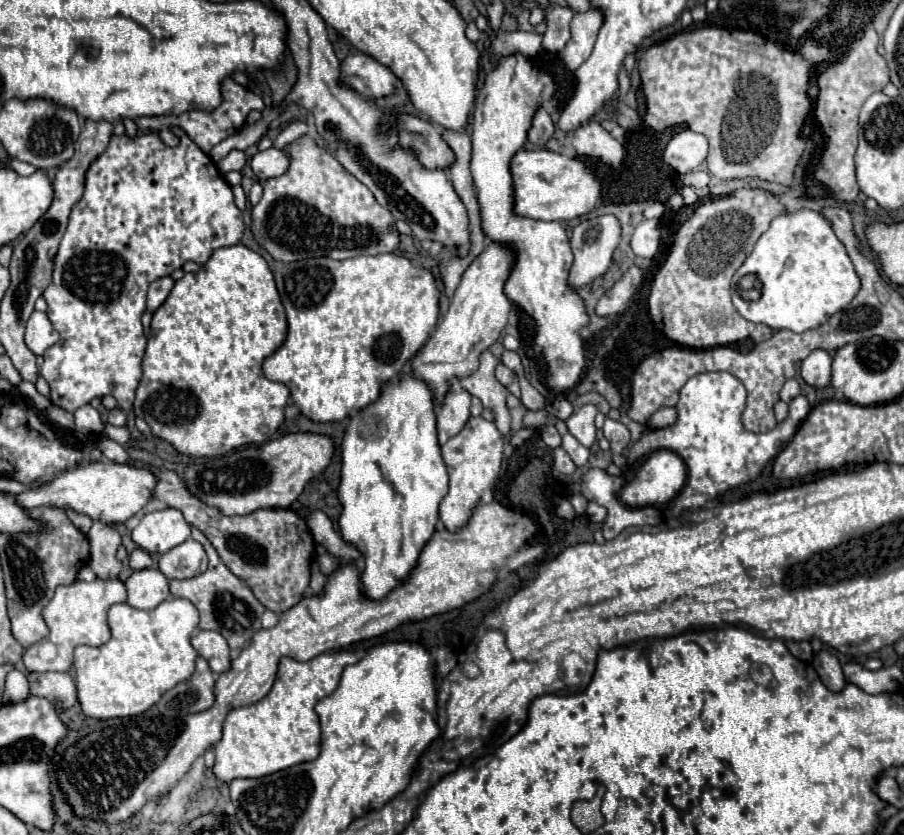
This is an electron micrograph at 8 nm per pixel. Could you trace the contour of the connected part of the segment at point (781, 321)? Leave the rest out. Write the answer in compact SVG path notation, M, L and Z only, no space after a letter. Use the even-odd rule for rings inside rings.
M798 209L774 217L768 231L762 233L754 251L732 279L732 303L752 323L764 323L774 331L790 329L804 333L820 327L830 315L844 309L858 289L860 279L830 221L820 211ZM746 275L754 275L762 285L756 301L740 295L740 279Z

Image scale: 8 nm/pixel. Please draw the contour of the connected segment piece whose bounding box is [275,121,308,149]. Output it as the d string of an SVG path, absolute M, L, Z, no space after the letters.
M295 121L284 128L275 141L278 141L278 149L283 149L288 143L296 140L298 137L305 135L308 126L305 122Z

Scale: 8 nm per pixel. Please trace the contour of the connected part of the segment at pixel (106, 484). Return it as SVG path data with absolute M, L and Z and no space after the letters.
M98 461L64 471L62 475L54 477L48 483L42 483L40 487L18 493L16 503L24 509L44 505L44 507L58 507L64 511L70 509L104 523L124 523L146 507L152 489L154 489L154 475L150 475L150 471L110 461Z

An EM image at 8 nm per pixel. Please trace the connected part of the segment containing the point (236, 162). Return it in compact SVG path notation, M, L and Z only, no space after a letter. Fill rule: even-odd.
M234 149L224 159L220 159L216 165L218 165L218 171L222 175L226 175L228 171L240 171L244 167L244 163L246 163L246 155L242 151L236 151Z

